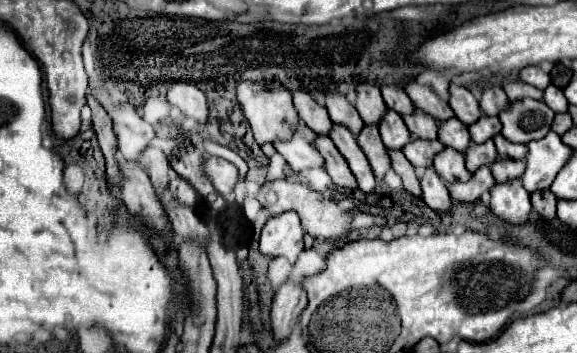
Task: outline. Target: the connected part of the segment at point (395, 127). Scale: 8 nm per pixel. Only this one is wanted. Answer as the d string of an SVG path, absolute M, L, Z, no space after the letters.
M389 108L383 114L383 118L379 120L379 132L381 132L383 144L391 150L401 150L411 140L411 134L409 134L403 118L399 114L395 114L395 110L389 110Z

